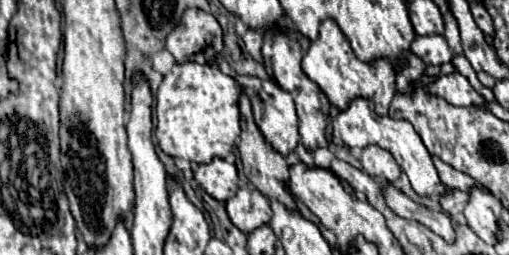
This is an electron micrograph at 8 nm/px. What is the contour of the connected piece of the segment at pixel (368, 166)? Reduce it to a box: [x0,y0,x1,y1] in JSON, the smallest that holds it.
[360,145,402,183]

